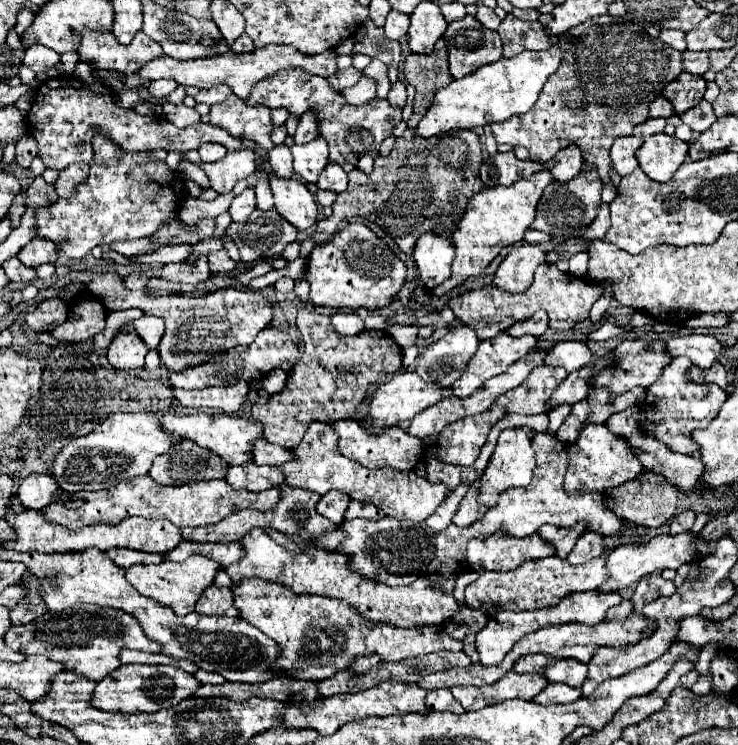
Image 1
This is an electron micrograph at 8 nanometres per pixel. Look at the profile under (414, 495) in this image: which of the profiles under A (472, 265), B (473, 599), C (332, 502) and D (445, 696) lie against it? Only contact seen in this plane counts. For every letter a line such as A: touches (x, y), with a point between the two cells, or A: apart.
A: apart
B: apart
C: touches (339, 490)
D: apart

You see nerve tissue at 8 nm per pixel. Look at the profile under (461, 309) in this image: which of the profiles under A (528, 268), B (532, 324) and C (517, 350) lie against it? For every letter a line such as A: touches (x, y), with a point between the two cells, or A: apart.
A: touches (521, 291)
B: touches (530, 317)
C: touches (493, 337)

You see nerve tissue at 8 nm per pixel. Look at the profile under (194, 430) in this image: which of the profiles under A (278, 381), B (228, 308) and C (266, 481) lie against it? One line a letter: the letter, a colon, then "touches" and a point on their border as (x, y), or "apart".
A: apart
B: apart
C: touches (240, 464)

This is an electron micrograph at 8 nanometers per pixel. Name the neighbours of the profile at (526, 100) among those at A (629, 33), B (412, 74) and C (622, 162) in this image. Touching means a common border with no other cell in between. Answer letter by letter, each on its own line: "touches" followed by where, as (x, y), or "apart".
A: touches (539, 91)
B: touches (432, 98)
C: apart

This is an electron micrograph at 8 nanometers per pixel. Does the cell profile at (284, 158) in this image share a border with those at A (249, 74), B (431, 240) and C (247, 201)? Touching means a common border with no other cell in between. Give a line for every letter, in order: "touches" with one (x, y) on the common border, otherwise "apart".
A: apart
B: apart
C: apart

